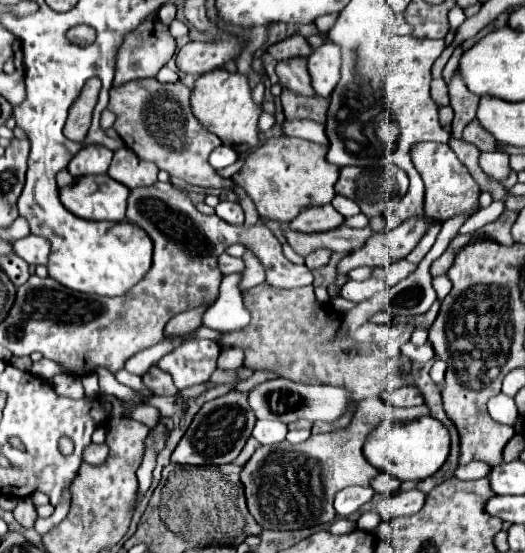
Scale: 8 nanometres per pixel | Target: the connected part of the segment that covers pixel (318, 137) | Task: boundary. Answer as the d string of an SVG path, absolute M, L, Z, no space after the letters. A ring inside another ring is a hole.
M284 120L282 134L286 134L286 136L302 136L304 140L310 140L310 142L328 144L324 124L310 122L310 120Z

